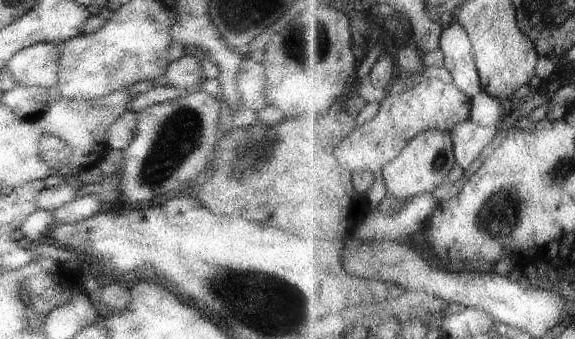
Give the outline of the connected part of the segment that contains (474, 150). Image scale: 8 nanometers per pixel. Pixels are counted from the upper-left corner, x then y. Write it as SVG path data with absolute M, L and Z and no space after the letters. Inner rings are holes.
M472 120L454 128L454 155L457 166L464 171L472 171L478 165L482 150L498 136L498 125L478 125Z

